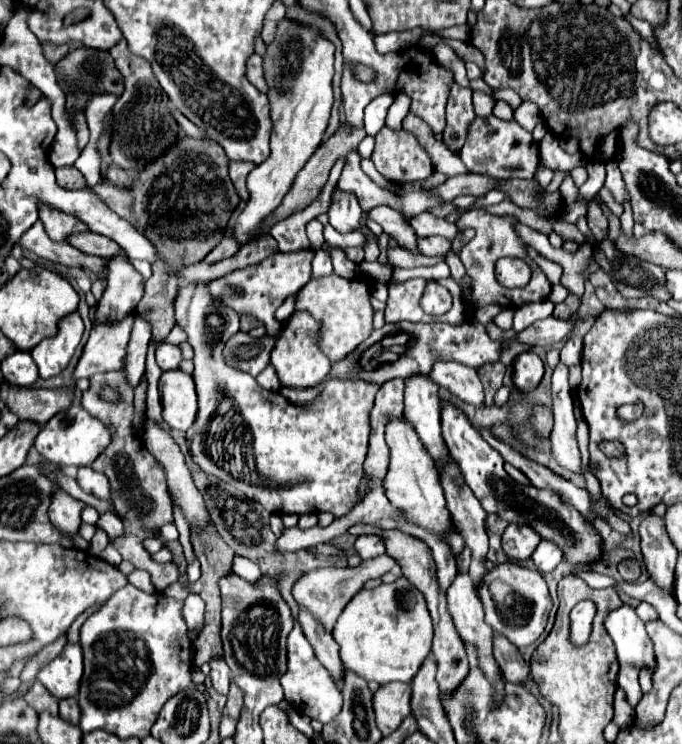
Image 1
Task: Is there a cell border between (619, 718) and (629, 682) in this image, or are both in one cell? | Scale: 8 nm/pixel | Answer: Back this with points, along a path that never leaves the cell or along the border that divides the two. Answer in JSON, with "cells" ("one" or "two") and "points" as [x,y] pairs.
{"cells":"two","points":[[618,686],[621,687],[621,689],[625,690],[628,702],[635,708]]}

